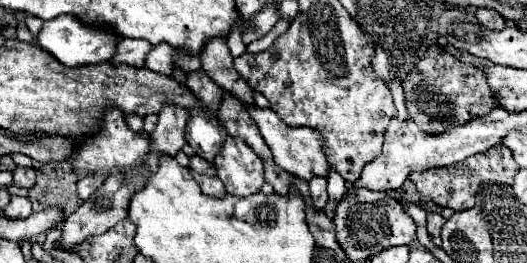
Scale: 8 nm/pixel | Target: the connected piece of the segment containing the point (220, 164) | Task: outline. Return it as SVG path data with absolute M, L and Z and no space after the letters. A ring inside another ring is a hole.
M227 138L213 164L227 194L257 194L265 182L261 158L241 138Z

